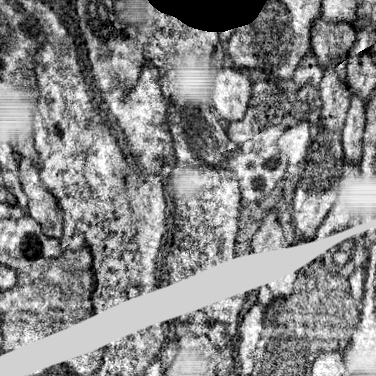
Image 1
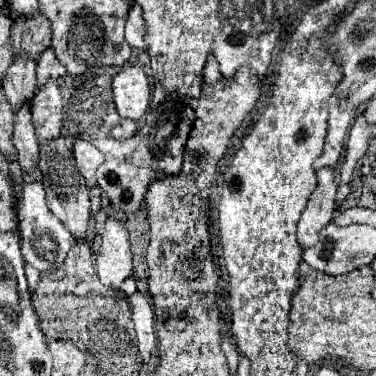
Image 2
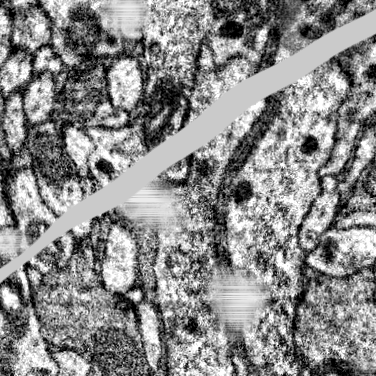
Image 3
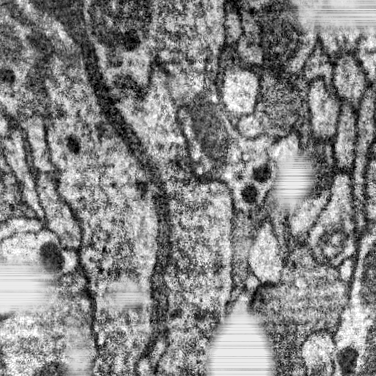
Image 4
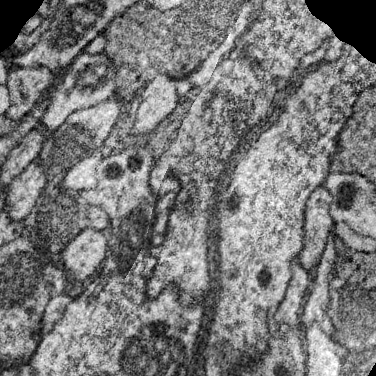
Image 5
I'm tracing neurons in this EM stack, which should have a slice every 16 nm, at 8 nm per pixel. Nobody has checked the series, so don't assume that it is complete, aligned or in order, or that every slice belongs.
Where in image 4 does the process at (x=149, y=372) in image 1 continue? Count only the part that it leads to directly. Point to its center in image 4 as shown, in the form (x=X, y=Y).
(x=147, y=373)

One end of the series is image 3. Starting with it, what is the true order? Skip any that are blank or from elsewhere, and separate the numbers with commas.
3, 2, 5, 4, 1

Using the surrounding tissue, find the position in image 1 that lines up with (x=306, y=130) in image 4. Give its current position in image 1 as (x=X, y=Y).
(x=316, y=118)

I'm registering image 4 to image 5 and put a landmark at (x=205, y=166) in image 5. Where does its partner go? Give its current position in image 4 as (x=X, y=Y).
(x=184, y=202)

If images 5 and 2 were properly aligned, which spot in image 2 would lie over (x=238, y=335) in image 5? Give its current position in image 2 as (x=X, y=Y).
(x=307, y=74)

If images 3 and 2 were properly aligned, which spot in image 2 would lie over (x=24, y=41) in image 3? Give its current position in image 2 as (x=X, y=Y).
(x=25, y=43)

